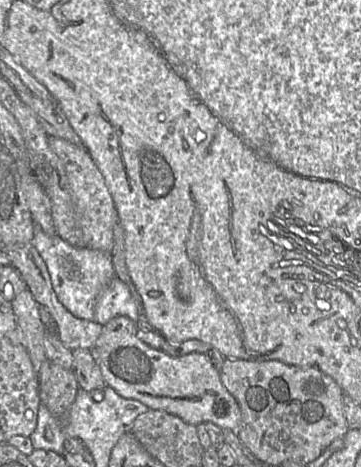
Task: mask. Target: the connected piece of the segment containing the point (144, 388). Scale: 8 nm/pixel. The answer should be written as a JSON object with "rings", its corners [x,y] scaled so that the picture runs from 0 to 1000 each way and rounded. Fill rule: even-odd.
{"rings":[[[327,677],[285,696],[258,747],[296,827],[349,854],[382,857],[413,876],[499,893],[529,910],[587,904],[612,919],[657,925],[668,880],[654,854],[612,818],[612,799],[579,762],[526,756],[476,764],[380,724],[382,700],[352,677]]]}

